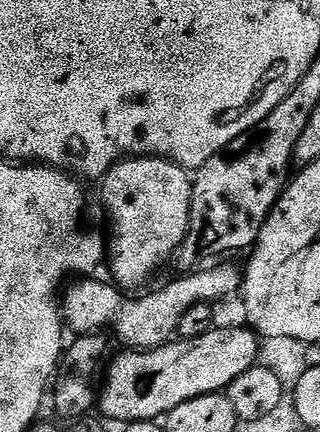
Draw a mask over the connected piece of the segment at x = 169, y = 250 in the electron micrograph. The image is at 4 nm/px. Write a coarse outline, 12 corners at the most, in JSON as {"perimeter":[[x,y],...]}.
{"perimeter":[[127,156],[101,177],[108,264],[146,284],[184,242],[192,176]]}

